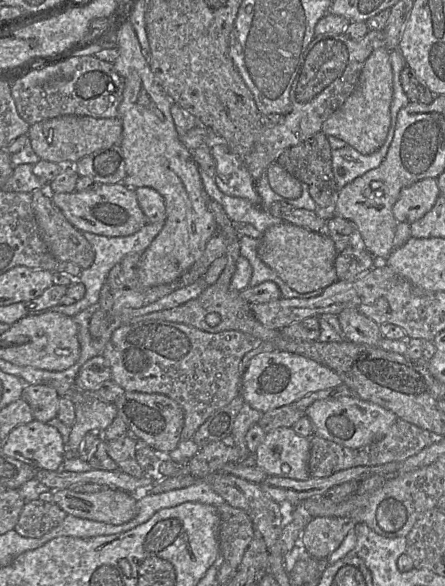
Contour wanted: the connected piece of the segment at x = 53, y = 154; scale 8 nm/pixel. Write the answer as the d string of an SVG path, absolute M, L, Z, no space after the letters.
M62 115L32 124L28 131L34 152L42 160L62 165L74 164L80 158L97 150L118 144L122 136L122 122L116 117Z

